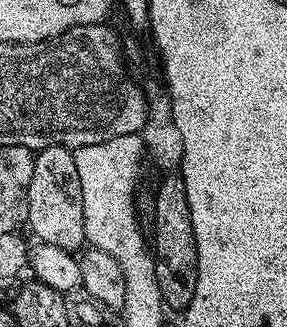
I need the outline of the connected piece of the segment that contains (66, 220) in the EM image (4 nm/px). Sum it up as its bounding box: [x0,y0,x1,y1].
[29,145,85,253]

